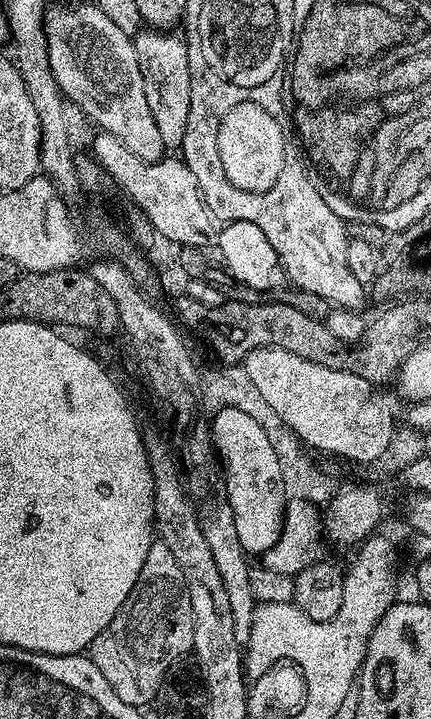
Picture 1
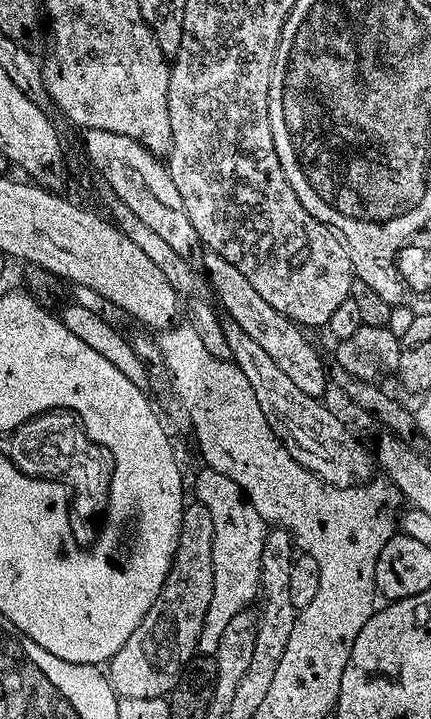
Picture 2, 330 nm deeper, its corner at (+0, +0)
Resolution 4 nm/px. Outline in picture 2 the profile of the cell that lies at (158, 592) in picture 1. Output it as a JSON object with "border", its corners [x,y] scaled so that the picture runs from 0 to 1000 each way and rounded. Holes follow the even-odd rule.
{"border":[[[462,698],[429,700],[422,715],[422,743],[413,745],[413,765],[404,782],[394,787],[394,798],[348,848],[339,848],[339,860],[320,865],[320,876],[292,887],[283,904],[248,919],[246,939],[260,950],[271,969],[292,971],[371,971],[387,969],[413,943],[427,936],[427,928],[457,911],[464,898],[464,883],[478,860],[478,848],[487,843],[487,832],[497,826],[497,725],[487,720],[487,709]]]}

